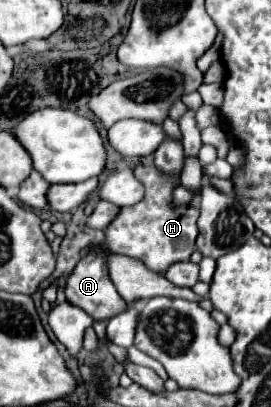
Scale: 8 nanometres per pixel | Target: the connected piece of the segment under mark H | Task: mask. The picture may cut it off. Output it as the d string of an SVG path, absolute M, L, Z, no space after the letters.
M136 168L136 178L144 184L146 196L142 202L134 206L126 206L120 210L116 220L106 228L106 246L114 254L124 254L144 262L154 272L166 272L168 266L188 260L190 254L196 250L196 220L198 208L196 206L180 206L172 208L172 190L176 188L176 178L168 178L160 174L156 168Z

